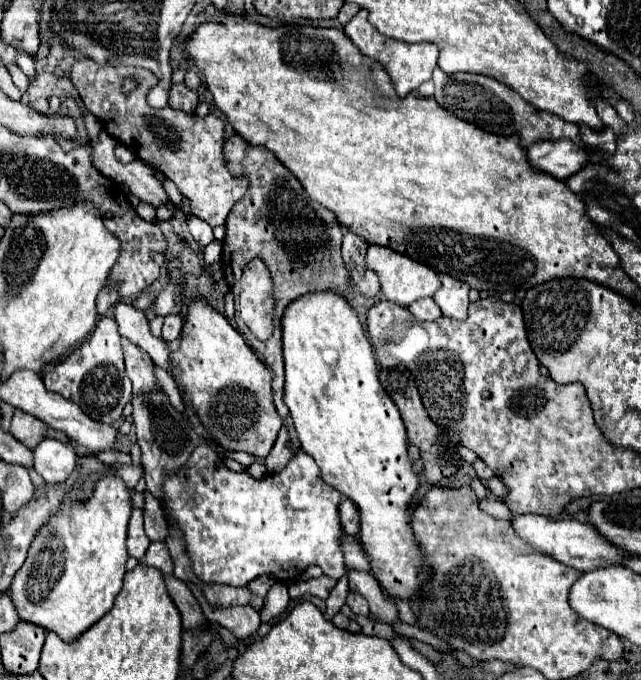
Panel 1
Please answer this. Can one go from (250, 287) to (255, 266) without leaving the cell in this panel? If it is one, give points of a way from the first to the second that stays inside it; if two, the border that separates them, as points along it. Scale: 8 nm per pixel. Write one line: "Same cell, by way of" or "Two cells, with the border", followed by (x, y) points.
Same cell, by way of (253, 278)

